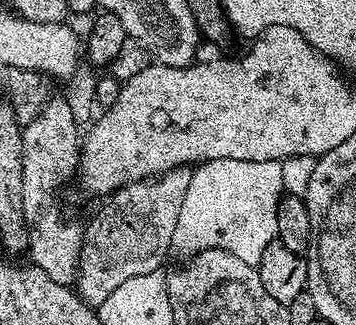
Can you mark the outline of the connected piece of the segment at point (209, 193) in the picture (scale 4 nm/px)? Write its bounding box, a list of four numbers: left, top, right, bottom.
[174,157,284,267]

